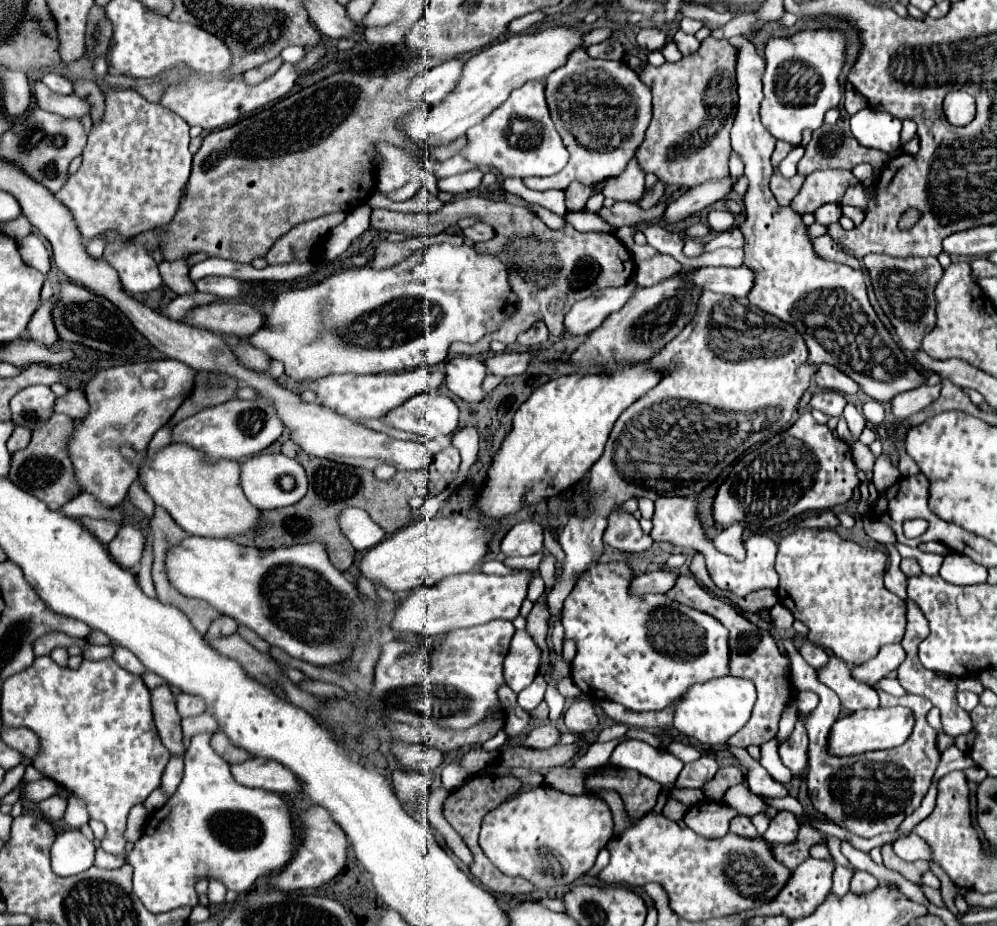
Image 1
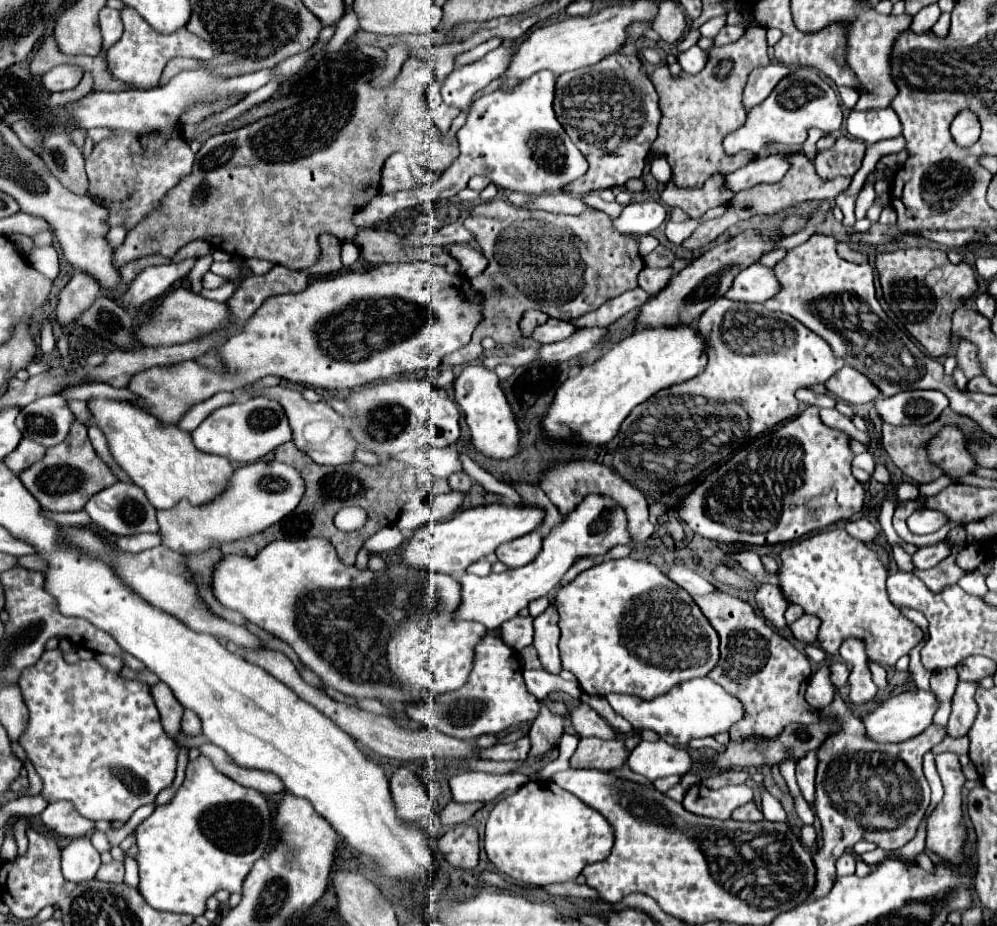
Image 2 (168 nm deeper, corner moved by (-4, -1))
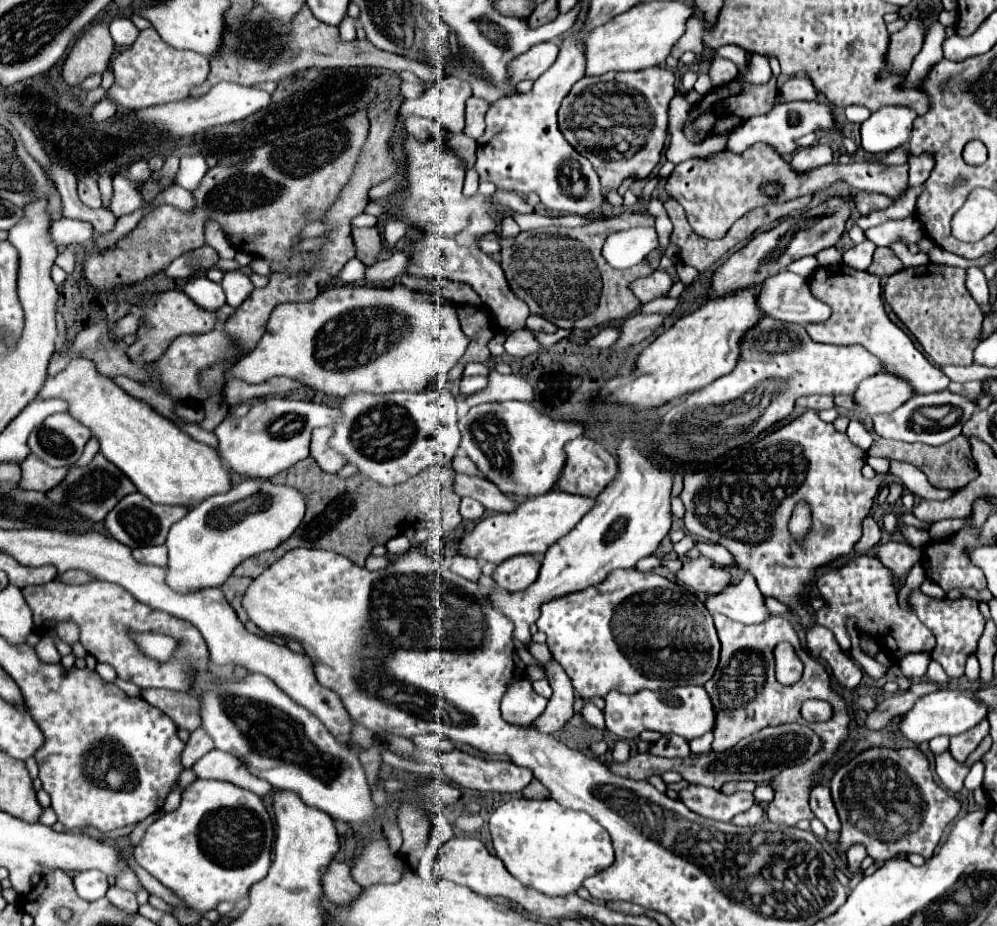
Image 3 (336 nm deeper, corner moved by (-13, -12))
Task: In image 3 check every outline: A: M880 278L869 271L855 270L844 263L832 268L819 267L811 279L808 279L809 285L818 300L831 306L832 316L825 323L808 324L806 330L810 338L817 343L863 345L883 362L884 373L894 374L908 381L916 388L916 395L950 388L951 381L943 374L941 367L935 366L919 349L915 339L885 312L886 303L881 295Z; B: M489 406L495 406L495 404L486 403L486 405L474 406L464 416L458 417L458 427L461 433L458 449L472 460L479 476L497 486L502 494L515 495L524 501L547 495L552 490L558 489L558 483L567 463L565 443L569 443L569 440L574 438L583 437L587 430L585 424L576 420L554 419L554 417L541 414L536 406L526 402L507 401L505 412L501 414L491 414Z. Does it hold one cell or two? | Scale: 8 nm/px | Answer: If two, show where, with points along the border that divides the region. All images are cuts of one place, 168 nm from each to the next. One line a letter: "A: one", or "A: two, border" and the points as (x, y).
A: one
B: one

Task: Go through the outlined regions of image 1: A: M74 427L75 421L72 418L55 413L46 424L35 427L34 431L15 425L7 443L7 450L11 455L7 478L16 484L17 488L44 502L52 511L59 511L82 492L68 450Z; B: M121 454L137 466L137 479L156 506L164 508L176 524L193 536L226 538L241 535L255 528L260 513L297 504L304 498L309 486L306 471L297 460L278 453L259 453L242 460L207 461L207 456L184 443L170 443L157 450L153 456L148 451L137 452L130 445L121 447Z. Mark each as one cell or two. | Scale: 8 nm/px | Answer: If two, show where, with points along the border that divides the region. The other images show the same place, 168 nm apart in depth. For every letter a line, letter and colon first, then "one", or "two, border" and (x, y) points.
A: two, border (31, 431), (27, 446), (20, 448), (11, 455)
B: two, border (241, 462), (239, 486), (245, 497), (260, 512)

